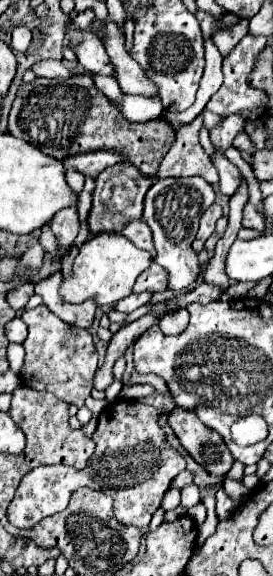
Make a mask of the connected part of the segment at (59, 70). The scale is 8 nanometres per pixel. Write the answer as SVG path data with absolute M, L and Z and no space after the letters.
M43 60L36 63L31 68L38 77L45 77L48 79L65 79L71 77L74 73L67 69L60 61L57 60Z

